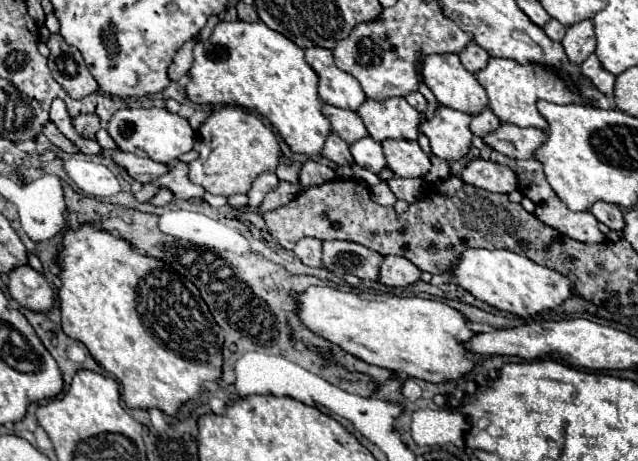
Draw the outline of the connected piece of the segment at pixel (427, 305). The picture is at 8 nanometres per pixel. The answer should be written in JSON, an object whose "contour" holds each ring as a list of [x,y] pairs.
{"contour":[[[307,287],[305,291],[297,293],[297,291],[291,291],[291,297],[293,301],[297,303],[297,317],[299,321],[313,333],[317,333],[319,337],[339,345],[343,351],[363,359],[365,363],[371,363],[371,365],[377,365],[377,367],[385,367],[385,369],[391,369],[391,371],[397,371],[397,373],[405,373],[409,377],[415,377],[415,379],[423,379],[423,381],[431,381],[431,383],[439,383],[439,381],[449,381],[449,379],[459,379],[463,377],[465,373],[469,373],[473,369],[473,361],[469,361],[465,357],[465,351],[463,345],[459,345],[459,341],[463,341],[463,337],[471,337],[471,329],[467,327],[467,319],[455,311],[453,307],[441,303],[441,301],[433,301],[433,299],[419,299],[419,297],[389,297],[389,295],[373,295],[373,293],[353,293],[353,291],[341,291],[341,289],[333,289],[333,287]]]}

